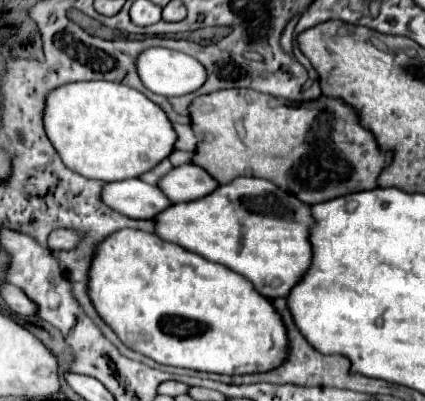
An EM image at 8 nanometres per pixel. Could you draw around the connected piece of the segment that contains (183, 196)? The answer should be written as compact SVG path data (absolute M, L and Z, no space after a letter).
M184 164L160 180L160 188L172 202L198 200L218 188L218 182L200 166Z

